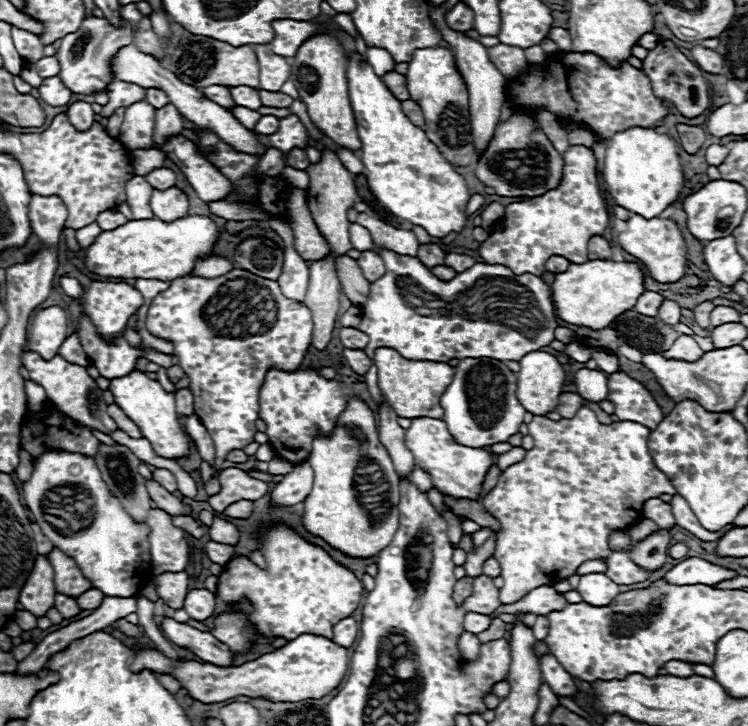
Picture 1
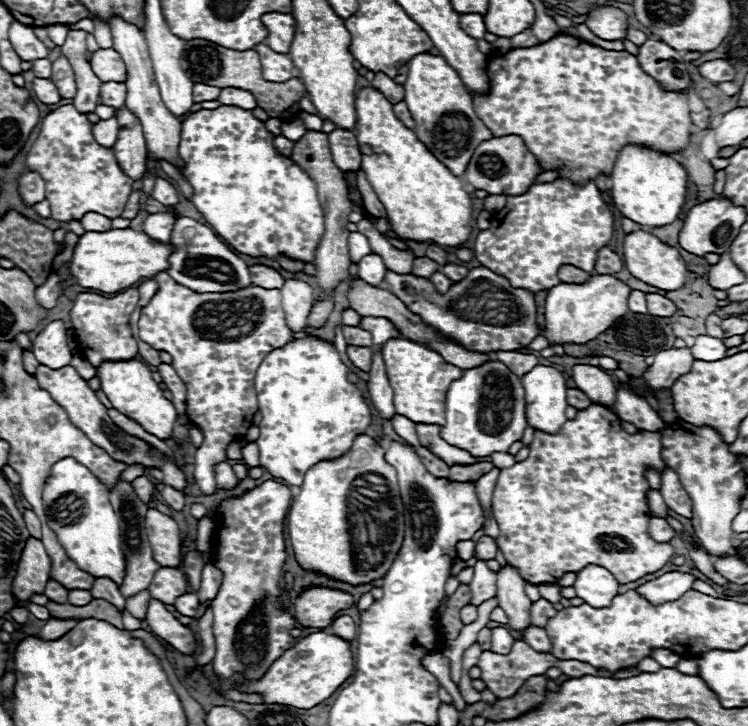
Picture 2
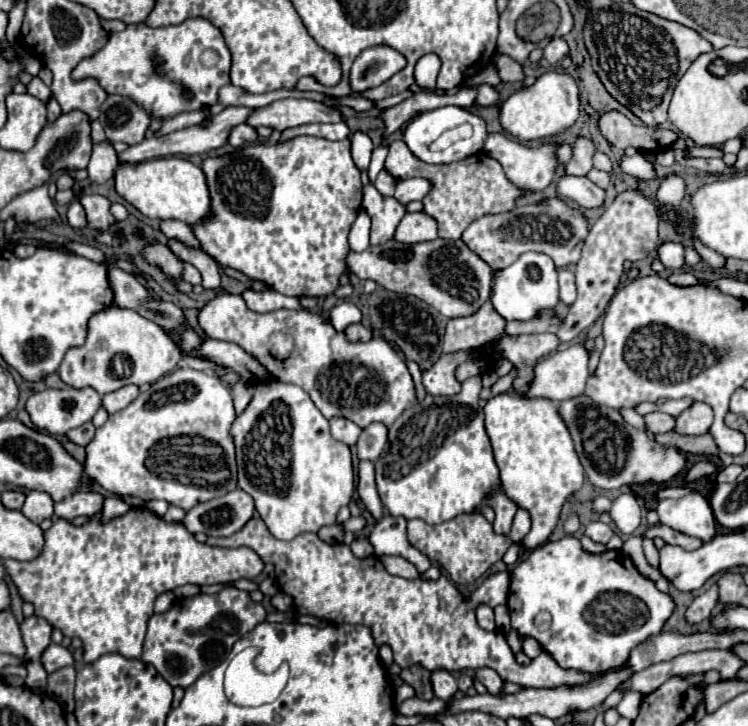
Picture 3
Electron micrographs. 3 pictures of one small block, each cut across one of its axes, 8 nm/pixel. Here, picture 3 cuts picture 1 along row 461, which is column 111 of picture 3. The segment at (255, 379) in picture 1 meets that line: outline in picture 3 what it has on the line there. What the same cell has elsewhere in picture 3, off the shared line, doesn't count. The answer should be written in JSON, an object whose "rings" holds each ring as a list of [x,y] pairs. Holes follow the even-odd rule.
{"rings":[[[88,194],[80,198],[80,204],[86,210],[86,218],[88,218],[88,226],[96,228],[96,230],[106,230],[114,218],[110,214],[110,200],[100,196],[100,194]]]}

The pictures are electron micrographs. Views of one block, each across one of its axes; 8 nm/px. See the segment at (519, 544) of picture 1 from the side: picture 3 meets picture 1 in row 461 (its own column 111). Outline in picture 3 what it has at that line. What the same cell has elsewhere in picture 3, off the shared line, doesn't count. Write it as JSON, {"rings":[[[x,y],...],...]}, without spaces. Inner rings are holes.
{"rings":[[[130,508],[124,516],[100,524],[94,516],[84,526],[72,526],[66,520],[56,520],[50,530],[44,532],[46,544],[38,558],[30,562],[4,560],[8,574],[18,586],[22,598],[34,604],[36,616],[50,622],[52,628],[62,630],[68,638],[80,638],[84,644],[84,662],[90,664],[102,654],[116,652],[126,658],[140,658],[142,642],[146,634],[146,622],[154,612],[154,600],[166,590],[174,590],[184,584],[220,584],[238,578],[256,578],[262,572],[262,560],[246,546],[218,548],[198,542],[182,522],[164,522],[148,508]]]}

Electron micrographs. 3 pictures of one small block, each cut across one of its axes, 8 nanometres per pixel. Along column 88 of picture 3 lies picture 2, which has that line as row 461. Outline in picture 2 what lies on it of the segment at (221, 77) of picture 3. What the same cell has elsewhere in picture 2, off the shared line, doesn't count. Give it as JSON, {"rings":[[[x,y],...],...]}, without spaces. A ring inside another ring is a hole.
{"rings":[[[62,458],[50,468],[42,490],[42,504],[48,518],[46,524],[58,536],[68,558],[94,578],[110,578],[120,586],[126,576],[126,558],[120,540],[120,520],[108,500],[106,486],[74,458]]]}

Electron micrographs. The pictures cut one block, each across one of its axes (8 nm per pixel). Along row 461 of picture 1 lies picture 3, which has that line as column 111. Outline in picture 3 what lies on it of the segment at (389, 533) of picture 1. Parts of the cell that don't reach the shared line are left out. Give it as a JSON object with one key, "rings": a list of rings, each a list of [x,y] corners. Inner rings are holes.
{"rings":[[[106,308],[90,318],[86,344],[68,350],[58,374],[72,388],[90,386],[98,394],[108,394],[126,384],[152,384],[176,370],[180,360],[180,348],[176,346],[176,342],[172,342],[172,338],[168,338],[168,334],[164,334],[158,324],[142,318],[132,310]]]}

